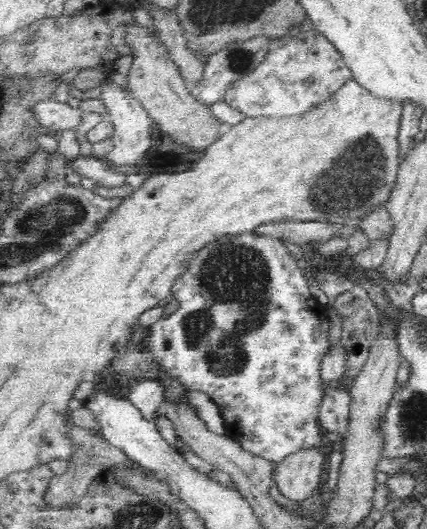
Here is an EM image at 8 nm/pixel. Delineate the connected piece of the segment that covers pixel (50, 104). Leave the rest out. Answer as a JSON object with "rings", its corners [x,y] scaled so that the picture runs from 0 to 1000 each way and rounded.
{"rings":[[[126,183],[87,191],[73,202],[75,217],[98,238],[136,251],[178,244],[190,231],[192,208],[162,197],[129,191]]]}

